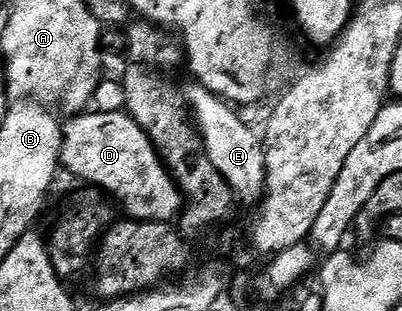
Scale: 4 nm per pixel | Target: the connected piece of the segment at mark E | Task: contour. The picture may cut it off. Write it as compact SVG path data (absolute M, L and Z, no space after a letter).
M202 85L187 87L185 94L187 102L193 108L193 118L196 127L199 129L199 136L203 139L205 153L209 153L209 161L213 161L213 166L217 168L217 173L231 186L231 191L240 204L258 204L262 199L264 191L267 189L267 170L265 169L265 149L260 132L255 132L241 116L238 115L236 108L232 104L222 100L218 95L208 91Z

